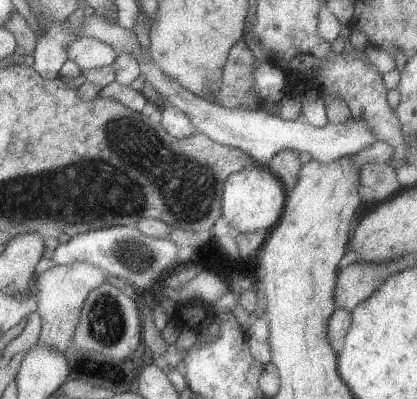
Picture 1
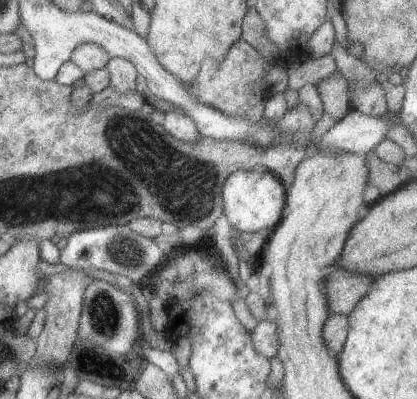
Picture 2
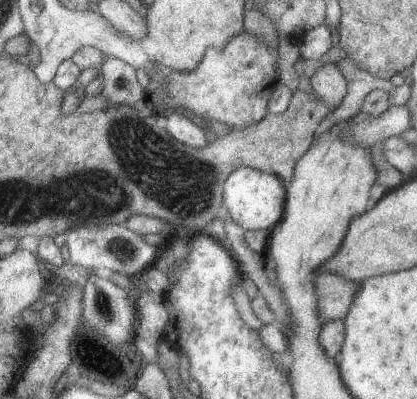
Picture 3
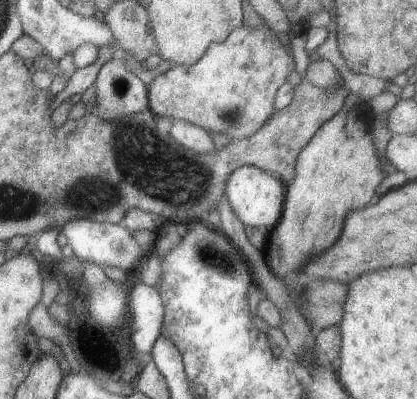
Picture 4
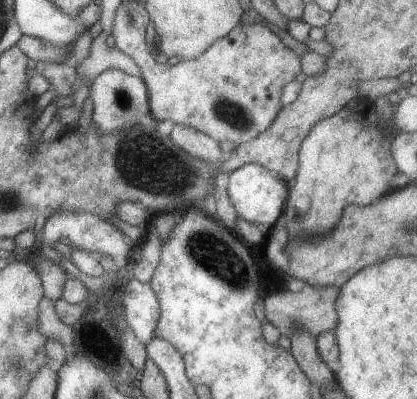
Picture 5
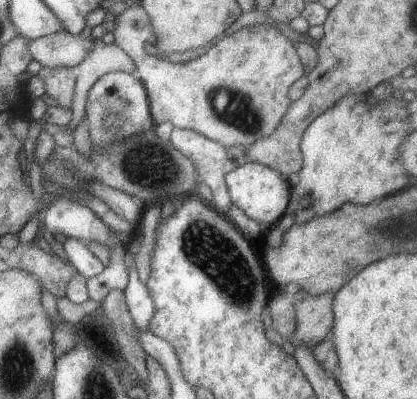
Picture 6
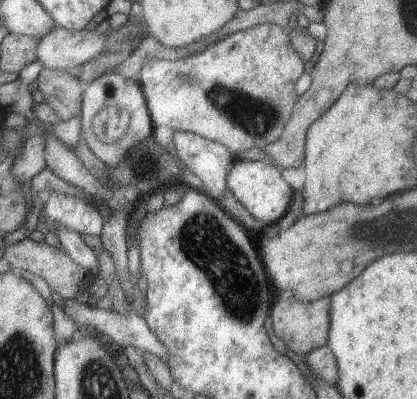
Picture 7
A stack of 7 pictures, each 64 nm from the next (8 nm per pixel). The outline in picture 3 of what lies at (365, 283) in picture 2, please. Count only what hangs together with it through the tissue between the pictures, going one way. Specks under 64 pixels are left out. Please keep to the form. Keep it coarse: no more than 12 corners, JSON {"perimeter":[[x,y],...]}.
{"perimeter":[[339,274],[315,276],[319,316],[343,320],[361,282]]}

